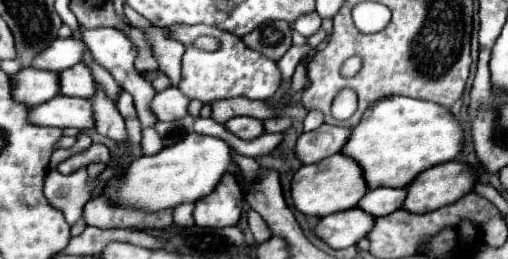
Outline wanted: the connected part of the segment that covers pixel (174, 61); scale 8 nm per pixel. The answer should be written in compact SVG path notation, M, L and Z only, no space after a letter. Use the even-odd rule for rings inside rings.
M147 28L145 34L151 36L153 42L153 52L157 54L157 62L159 62L159 70L165 72L173 86L179 86L181 80L181 58L185 53L185 47L177 40L169 40L163 36L161 28Z

